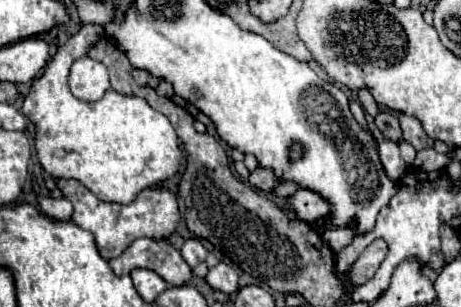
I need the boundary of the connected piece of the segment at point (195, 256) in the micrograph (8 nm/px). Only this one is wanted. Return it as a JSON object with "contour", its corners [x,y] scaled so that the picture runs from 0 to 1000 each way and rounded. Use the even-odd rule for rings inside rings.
{"contour":[[[410,775],[410,782],[401,782],[401,795],[393,808],[393,827],[406,847],[406,860],[419,873],[419,866],[427,866],[432,853],[445,847],[449,814],[440,808],[440,795],[427,775]]]}

